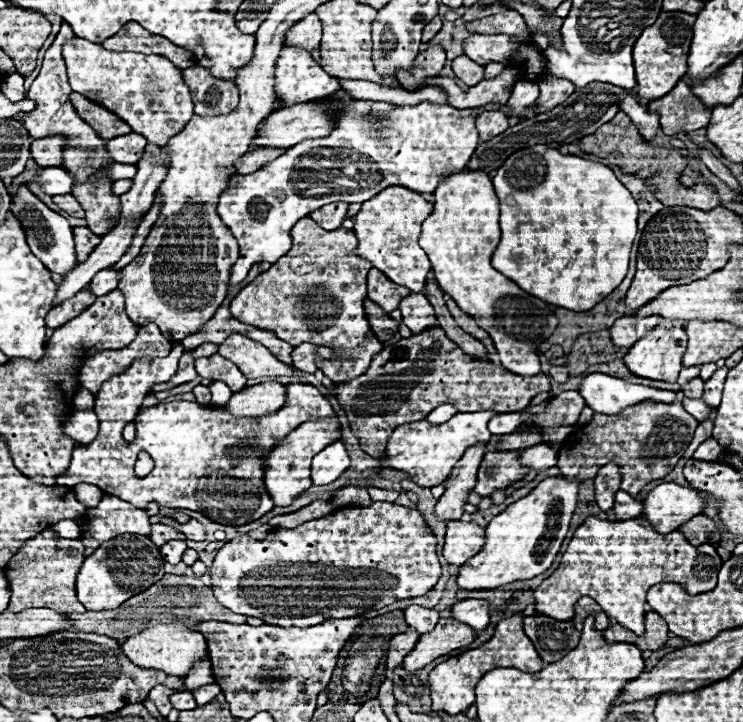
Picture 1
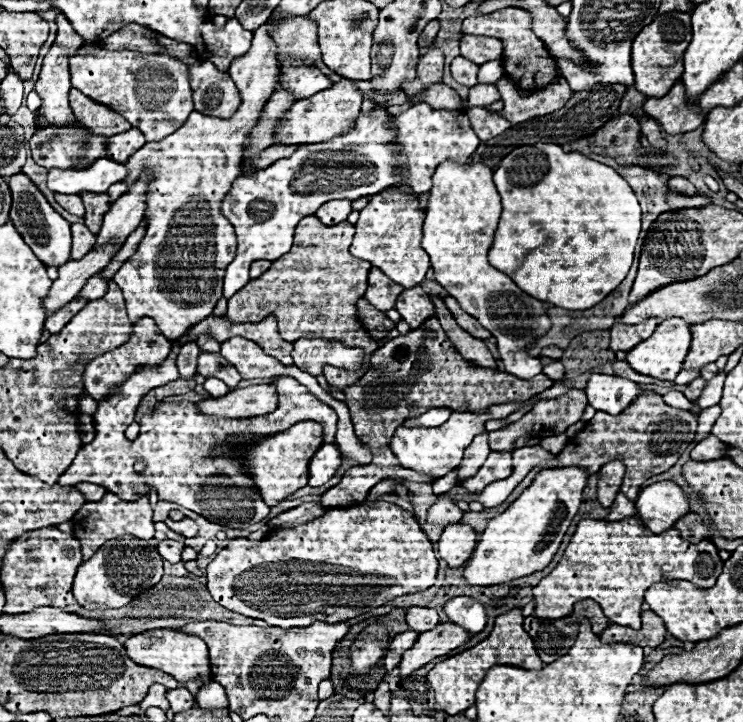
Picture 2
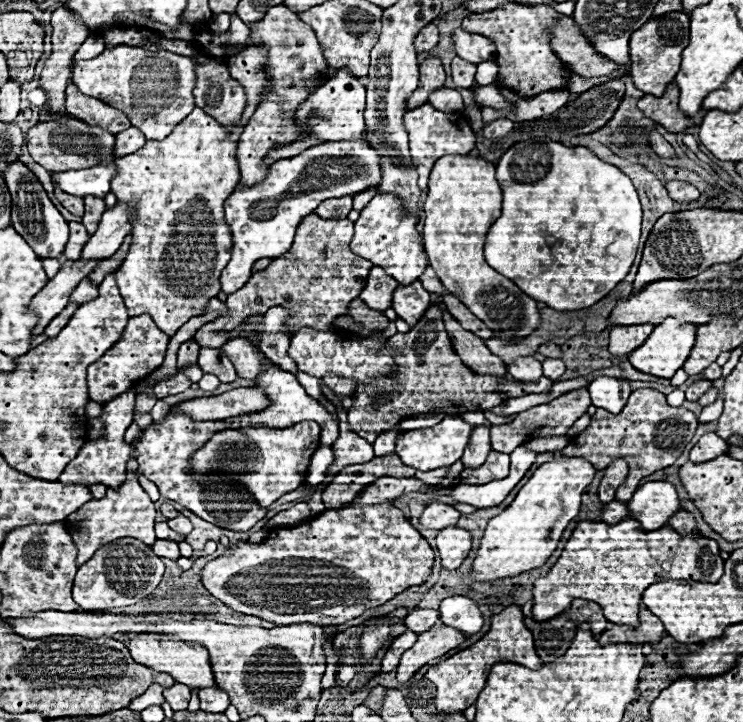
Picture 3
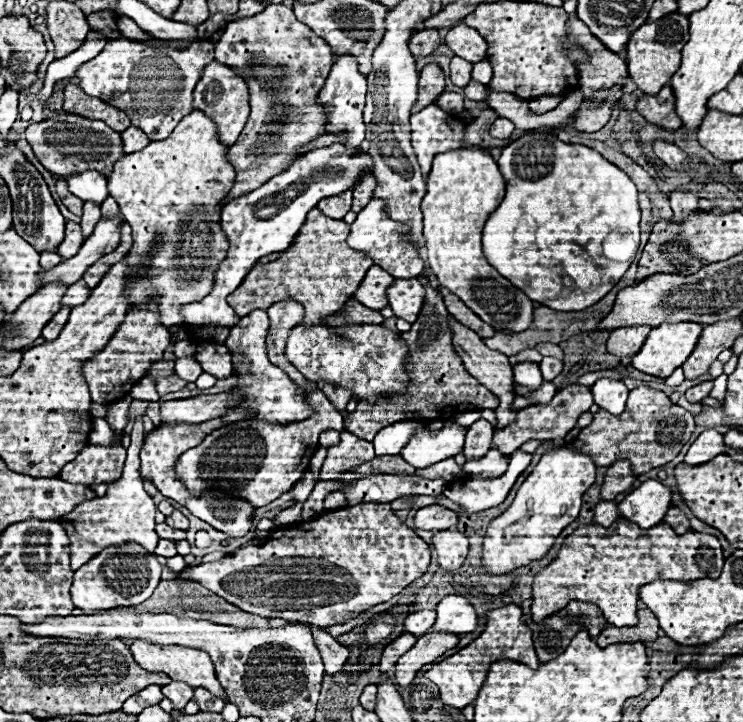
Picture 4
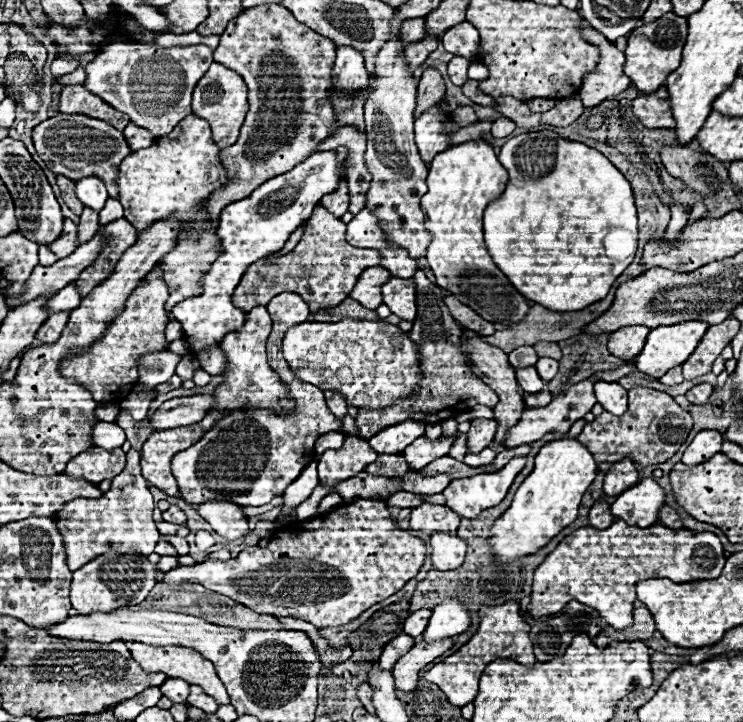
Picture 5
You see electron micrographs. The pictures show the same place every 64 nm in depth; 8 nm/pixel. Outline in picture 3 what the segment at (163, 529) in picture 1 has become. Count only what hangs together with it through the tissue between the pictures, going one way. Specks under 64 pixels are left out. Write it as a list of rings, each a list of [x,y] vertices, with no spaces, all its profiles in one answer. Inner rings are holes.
[[[156,522],[156,538],[158,538],[158,540],[174,540],[174,542],[184,542],[184,536],[182,536],[182,534],[176,534],[174,530],[170,530],[166,522]]]

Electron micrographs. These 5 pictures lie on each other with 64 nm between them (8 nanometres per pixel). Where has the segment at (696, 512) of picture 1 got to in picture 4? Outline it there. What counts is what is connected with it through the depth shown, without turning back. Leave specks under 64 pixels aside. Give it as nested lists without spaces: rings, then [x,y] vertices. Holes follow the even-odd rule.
[[[646,480],[632,490],[618,508],[626,520],[636,522],[640,528],[652,528],[660,524],[672,508],[672,492],[660,480]]]

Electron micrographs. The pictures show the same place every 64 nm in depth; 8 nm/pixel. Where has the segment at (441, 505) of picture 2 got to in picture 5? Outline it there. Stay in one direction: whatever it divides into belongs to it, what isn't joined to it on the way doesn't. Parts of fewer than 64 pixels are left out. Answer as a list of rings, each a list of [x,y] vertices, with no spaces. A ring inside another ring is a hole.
[[[422,504],[410,514],[410,528],[422,532],[456,532],[460,526],[460,516],[448,506]]]

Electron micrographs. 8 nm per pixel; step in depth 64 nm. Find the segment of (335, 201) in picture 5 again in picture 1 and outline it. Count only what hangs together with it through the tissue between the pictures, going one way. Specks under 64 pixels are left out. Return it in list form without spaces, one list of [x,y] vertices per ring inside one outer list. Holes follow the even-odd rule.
[[[334,202],[334,204],[326,204],[318,210],[314,210],[310,214],[310,218],[314,222],[318,222],[318,226],[324,230],[336,230],[336,228],[340,228],[340,224],[344,220],[346,210],[348,210],[346,202]]]

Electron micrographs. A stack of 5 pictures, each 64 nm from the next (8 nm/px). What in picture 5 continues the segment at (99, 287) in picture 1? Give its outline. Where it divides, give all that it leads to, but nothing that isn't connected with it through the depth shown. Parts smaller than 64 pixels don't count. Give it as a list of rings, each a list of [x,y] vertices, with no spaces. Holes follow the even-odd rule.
[[[68,284],[66,288],[62,288],[60,292],[54,294],[54,298],[48,302],[48,310],[50,312],[60,312],[60,310],[72,312],[76,306],[80,306],[80,302],[82,302],[82,296],[80,296],[76,284]]]

